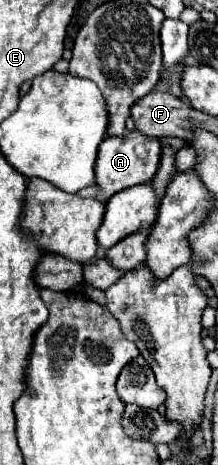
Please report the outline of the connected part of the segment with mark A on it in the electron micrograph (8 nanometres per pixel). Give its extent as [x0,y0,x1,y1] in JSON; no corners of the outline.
[95,129,161,201]

